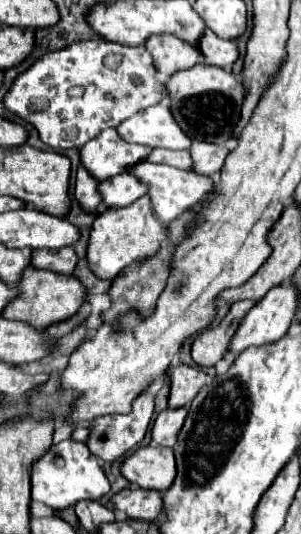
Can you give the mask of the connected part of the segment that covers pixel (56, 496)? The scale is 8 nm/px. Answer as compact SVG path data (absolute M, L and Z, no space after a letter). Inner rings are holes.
M60 441L52 445L36 465L32 465L32 499L42 501L52 509L66 509L82 499L100 499L110 491L110 483L100 467L100 461L88 453L88 445L82 441Z

